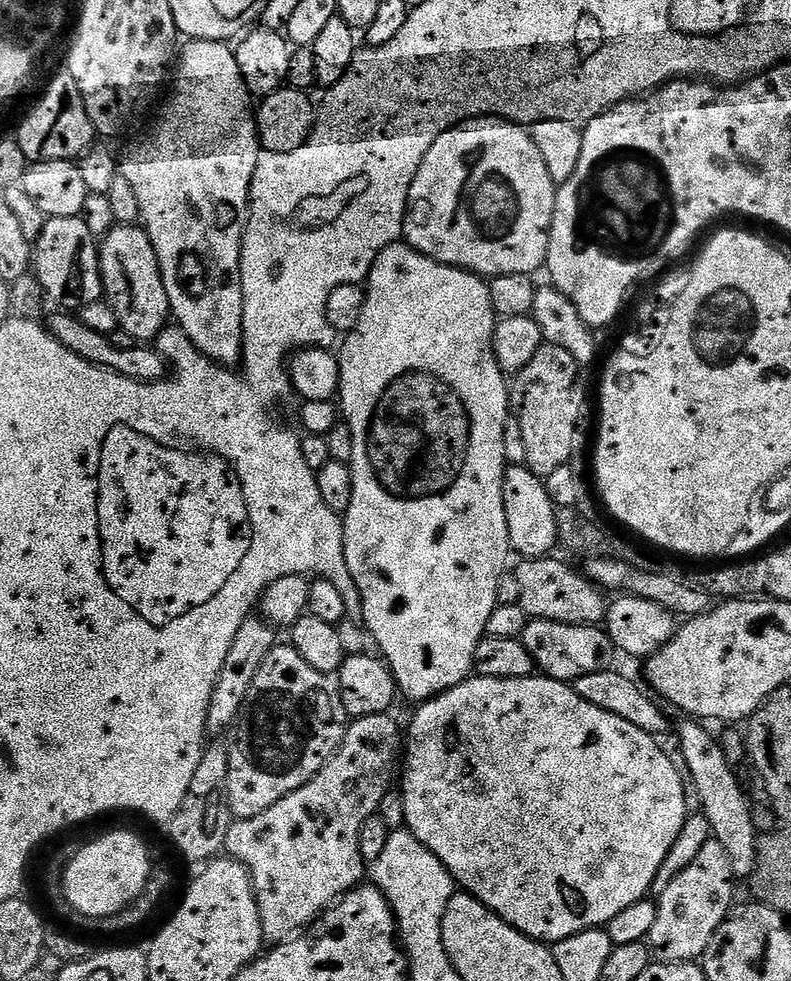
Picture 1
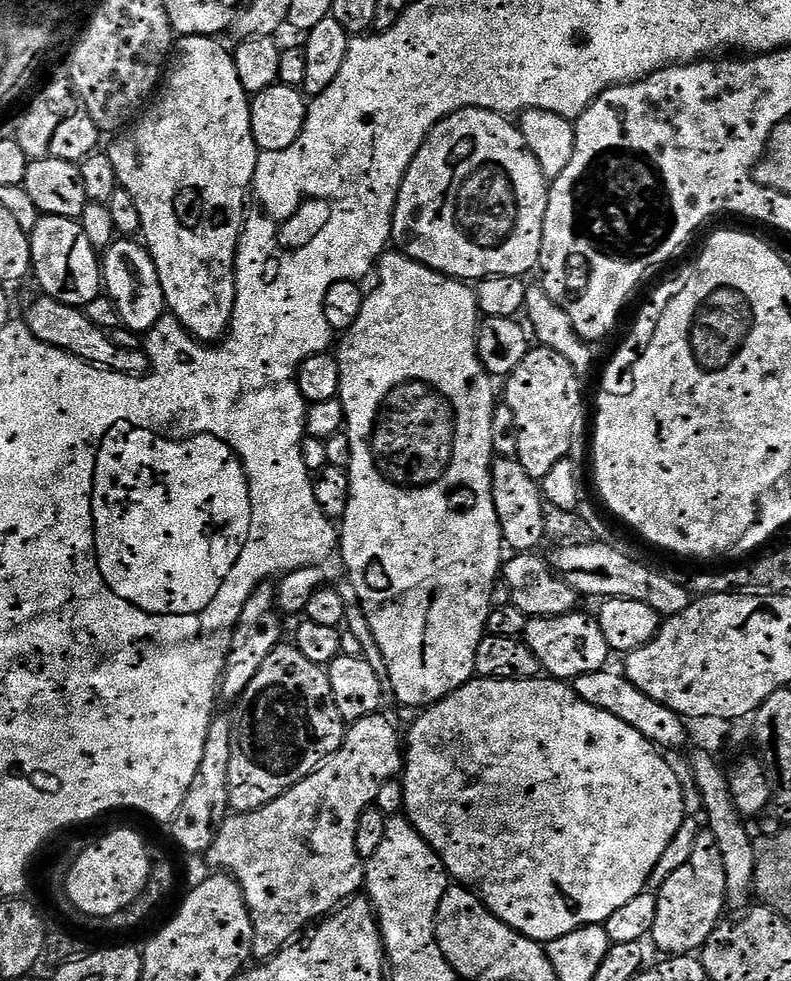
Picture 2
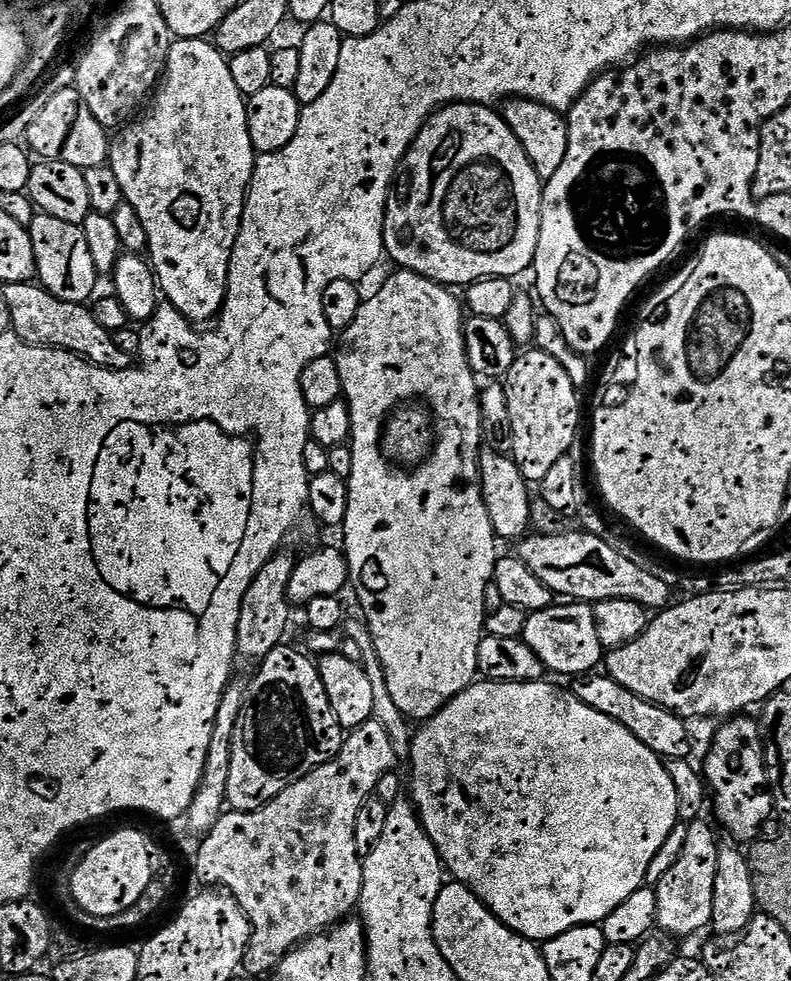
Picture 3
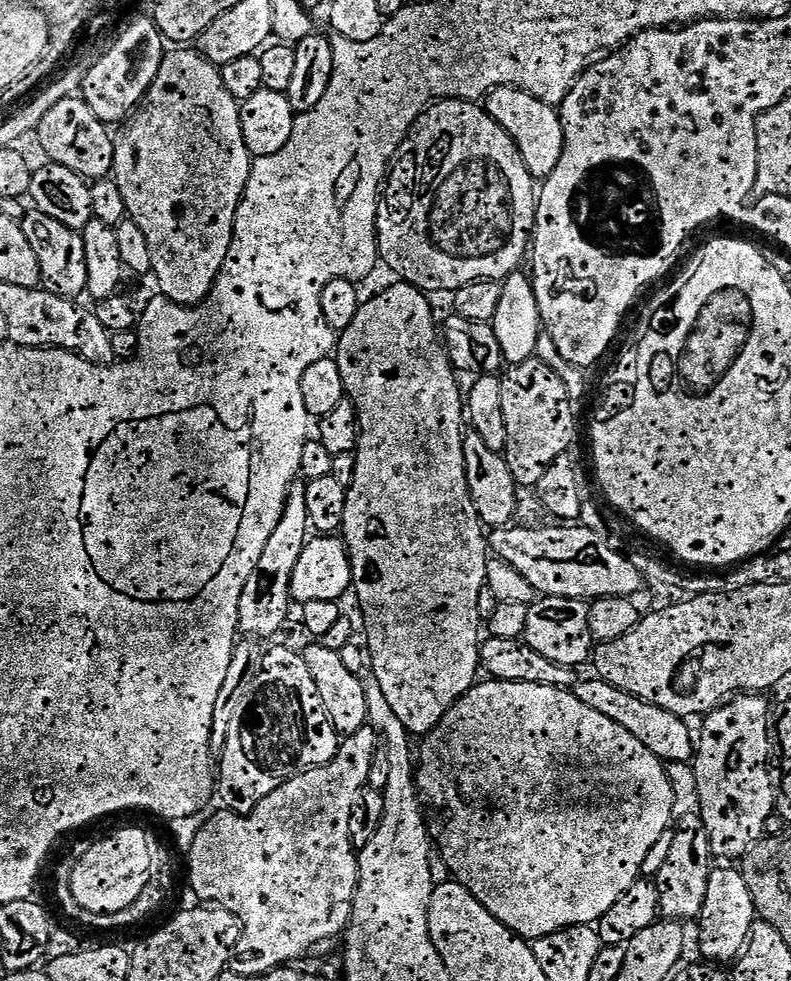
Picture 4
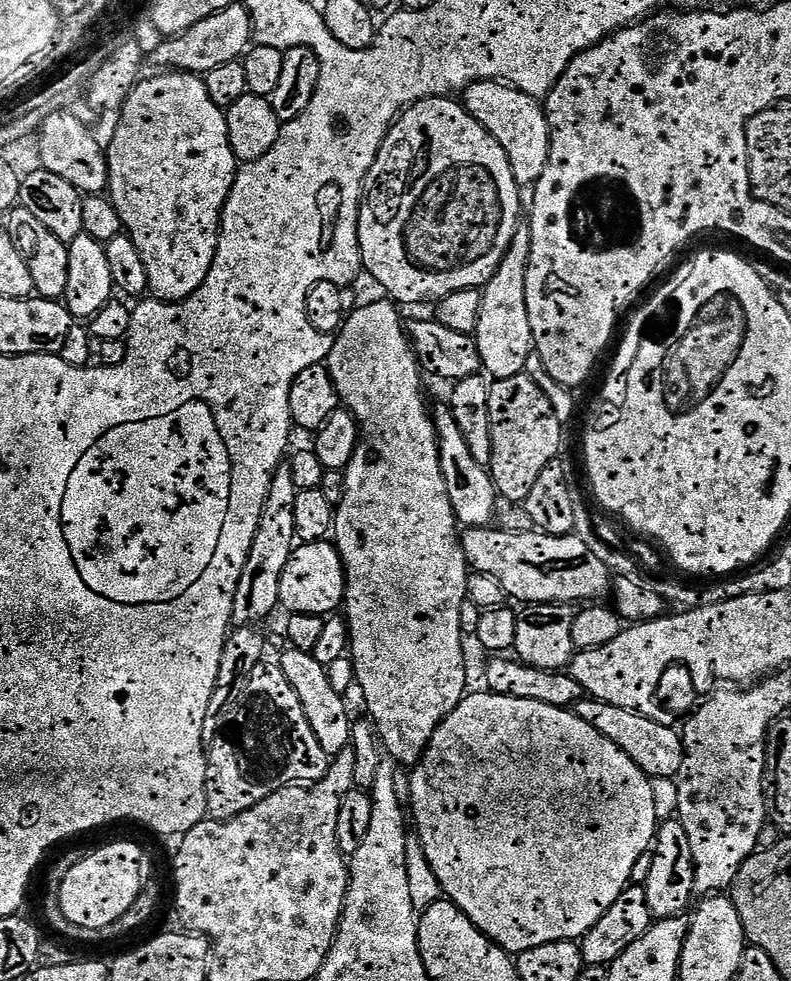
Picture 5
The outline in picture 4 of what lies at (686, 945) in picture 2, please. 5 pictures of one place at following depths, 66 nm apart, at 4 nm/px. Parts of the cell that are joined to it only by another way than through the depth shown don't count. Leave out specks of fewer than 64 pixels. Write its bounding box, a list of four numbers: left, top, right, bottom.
[654,815,714,922]

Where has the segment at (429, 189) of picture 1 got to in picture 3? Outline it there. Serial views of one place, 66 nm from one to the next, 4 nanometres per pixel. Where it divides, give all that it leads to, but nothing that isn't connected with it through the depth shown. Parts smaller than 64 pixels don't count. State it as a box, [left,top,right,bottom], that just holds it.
[384,103,544,286]

